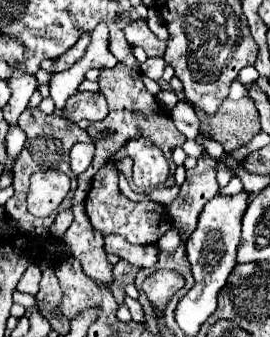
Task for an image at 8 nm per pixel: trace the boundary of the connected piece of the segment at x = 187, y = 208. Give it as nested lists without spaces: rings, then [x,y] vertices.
[[[208,151],[198,157],[198,165],[186,171],[186,181],[182,185],[180,195],[168,205],[170,217],[176,227],[184,227],[186,237],[196,229],[198,215],[206,201],[218,195],[216,183],[216,165],[220,161],[214,159]]]

